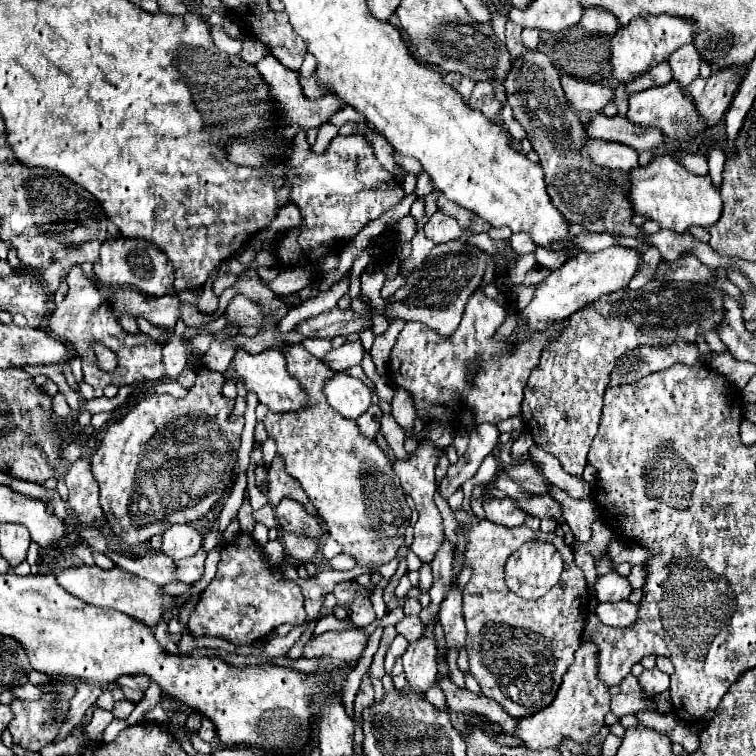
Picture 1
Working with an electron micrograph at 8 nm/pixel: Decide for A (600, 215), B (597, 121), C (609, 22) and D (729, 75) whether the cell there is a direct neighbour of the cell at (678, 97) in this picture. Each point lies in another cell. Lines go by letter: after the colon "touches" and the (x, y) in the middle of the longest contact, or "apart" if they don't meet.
A: apart
B: touches (647, 126)
C: apart
D: touches (694, 107)

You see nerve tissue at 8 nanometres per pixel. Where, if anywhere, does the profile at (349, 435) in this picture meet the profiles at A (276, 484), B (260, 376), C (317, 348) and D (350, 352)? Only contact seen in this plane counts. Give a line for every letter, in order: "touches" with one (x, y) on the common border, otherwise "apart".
A: touches (297, 482)
B: touches (299, 386)
C: touches (311, 353)
D: touches (329, 366)

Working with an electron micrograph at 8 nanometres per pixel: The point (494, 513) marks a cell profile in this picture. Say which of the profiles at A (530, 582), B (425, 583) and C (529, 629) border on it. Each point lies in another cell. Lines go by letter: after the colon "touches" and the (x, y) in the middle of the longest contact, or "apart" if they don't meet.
A: apart
B: apart
C: touches (500, 524)

